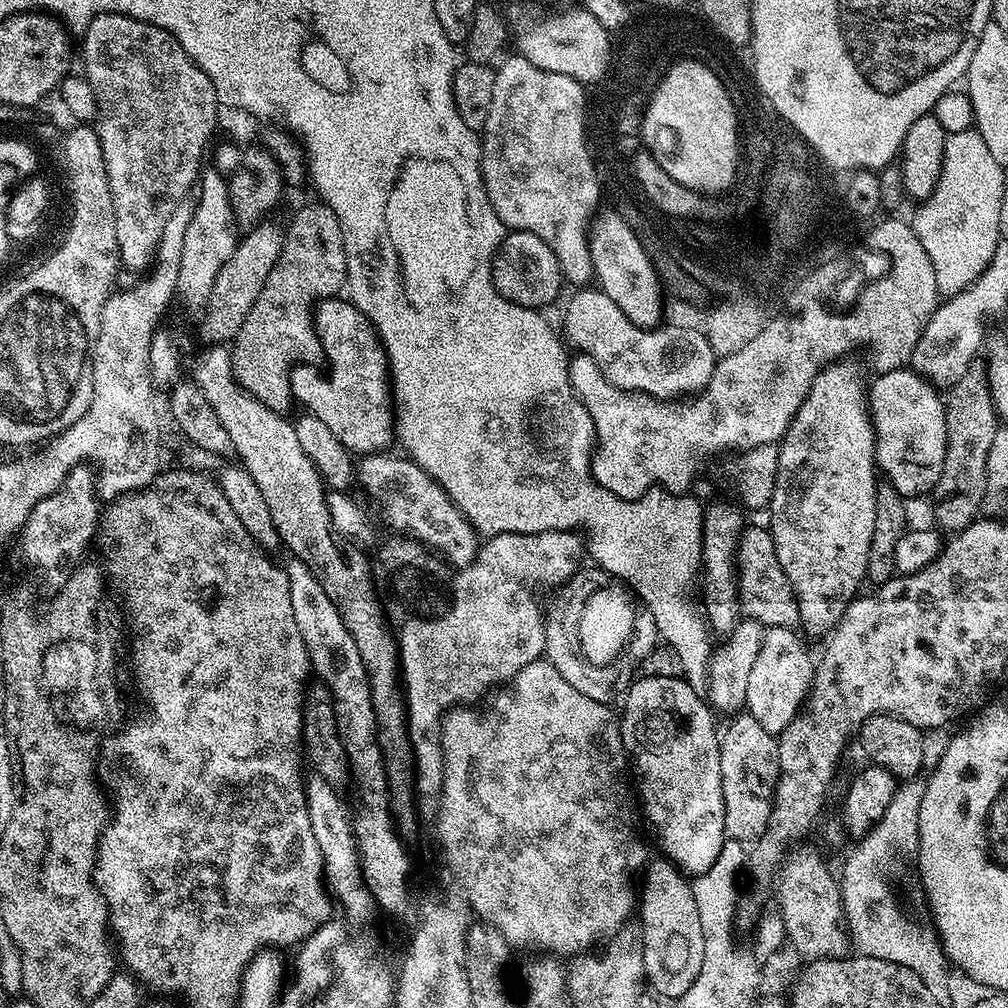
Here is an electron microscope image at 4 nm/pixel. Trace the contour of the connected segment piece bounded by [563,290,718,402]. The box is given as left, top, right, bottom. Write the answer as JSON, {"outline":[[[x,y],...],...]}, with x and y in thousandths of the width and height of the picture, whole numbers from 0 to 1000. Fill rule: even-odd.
{"outline":[[[571,288],[567,295],[563,298],[563,307],[560,310],[560,329],[559,332],[562,334],[563,340],[566,342],[572,350],[578,351],[585,354],[589,360],[593,363],[595,370],[609,383],[613,383],[619,389],[640,389],[643,393],[650,393],[652,397],[658,397],[660,399],[666,398],[666,393],[679,393],[682,389],[686,391],[693,391],[704,379],[704,375],[708,371],[710,366],[710,359],[712,356],[711,350],[707,348],[705,339],[701,336],[698,331],[693,328],[686,329],[683,325],[661,325],[661,323],[654,323],[651,325],[634,325],[629,320],[625,319],[625,316],[621,315],[621,312],[617,310],[602,295],[601,291],[596,288],[589,288],[589,290],[583,290],[587,288]]]}

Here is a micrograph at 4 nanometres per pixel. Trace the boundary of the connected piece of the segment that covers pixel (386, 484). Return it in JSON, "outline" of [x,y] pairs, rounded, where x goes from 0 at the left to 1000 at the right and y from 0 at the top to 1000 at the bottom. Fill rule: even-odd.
{"outline":[[[383,448],[360,451],[353,460],[355,478],[375,498],[384,518],[395,527],[392,529],[407,533],[435,550],[440,550],[453,564],[462,563],[476,543],[472,525],[437,480],[418,463],[404,453],[385,451]]]}

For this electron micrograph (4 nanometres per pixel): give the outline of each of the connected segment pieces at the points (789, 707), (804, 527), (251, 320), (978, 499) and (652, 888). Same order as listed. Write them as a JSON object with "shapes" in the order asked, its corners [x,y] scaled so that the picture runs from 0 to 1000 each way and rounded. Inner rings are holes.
{"shapes":[[[[763,622],[758,628],[752,650],[742,673],[739,703],[752,714],[756,722],[773,729],[797,701],[805,686],[809,656],[800,648],[797,637],[784,623]]],[[[845,355],[832,356],[830,359],[814,366],[813,371],[806,377],[803,389],[796,399],[796,403],[788,411],[784,423],[780,427],[777,437],[772,440],[772,470],[770,481],[764,501],[766,508],[766,520],[764,527],[766,537],[772,550],[772,558],[784,577],[784,581],[790,590],[792,605],[796,616],[796,623],[802,627],[814,627],[820,629],[828,623],[830,617],[835,613],[837,604],[845,598],[850,590],[849,582],[861,570],[861,551],[863,550],[863,538],[867,534],[867,498],[869,497],[869,481],[871,479],[871,461],[869,458],[869,427],[865,423],[865,415],[861,403],[861,390],[859,388],[859,377],[857,381],[857,369],[845,358]]],[[[313,201],[296,207],[294,215],[284,222],[282,246],[278,250],[276,260],[272,260],[272,268],[268,268],[260,292],[256,292],[248,312],[244,312],[244,319],[240,319],[236,331],[228,341],[234,380],[239,381],[256,399],[279,411],[285,410],[285,405],[291,404],[292,401],[290,384],[286,382],[286,374],[291,364],[300,361],[316,362],[321,351],[312,320],[313,303],[318,298],[336,295],[345,280],[343,272],[345,253],[341,247],[339,224],[331,208],[327,208],[324,202]]],[[[964,358],[954,375],[939,386],[937,398],[937,418],[938,419],[938,446],[933,461],[933,477],[929,479],[929,519],[930,525],[940,530],[952,528],[962,522],[973,511],[972,503],[982,492],[980,485],[979,451],[988,437],[990,414],[984,401],[983,387],[980,385],[980,367],[977,358]]],[[[648,852],[642,858],[639,881],[637,877],[633,885],[633,909],[635,905],[635,921],[639,924],[639,970],[645,980],[647,976],[651,988],[672,994],[696,962],[698,929],[684,870],[666,852],[655,852],[659,853]]]]}

